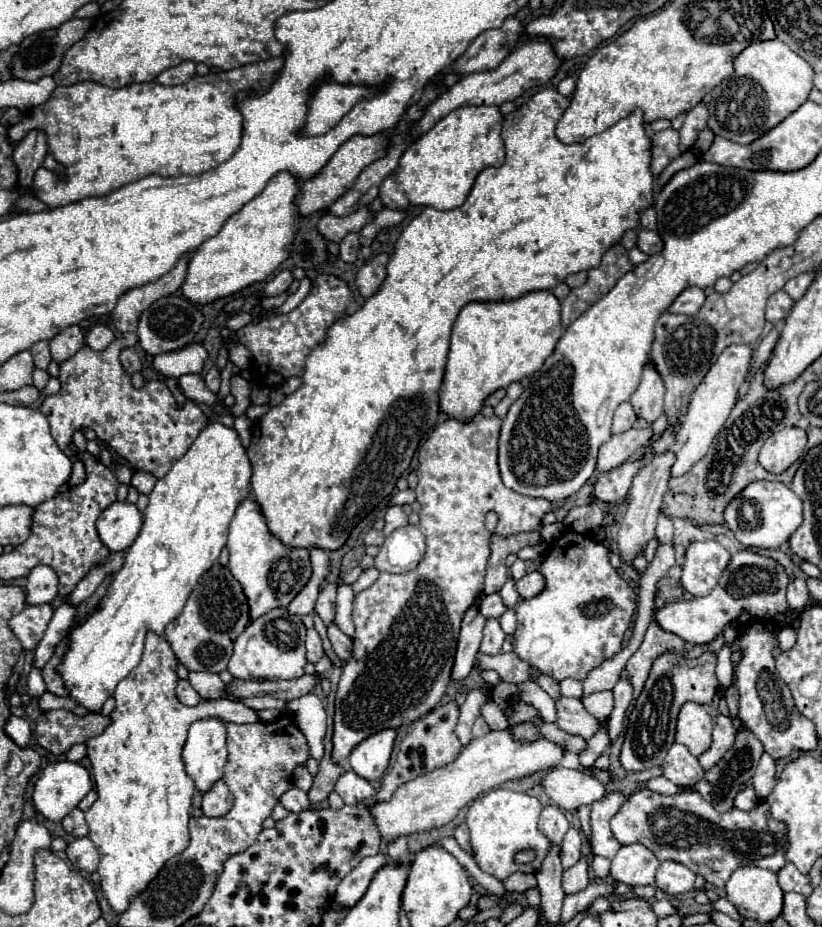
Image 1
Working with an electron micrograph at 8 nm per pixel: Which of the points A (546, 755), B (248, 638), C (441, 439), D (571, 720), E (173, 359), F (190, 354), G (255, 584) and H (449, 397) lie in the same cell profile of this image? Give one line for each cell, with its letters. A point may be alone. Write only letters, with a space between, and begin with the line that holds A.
A
B
C
D
E F
G
H

